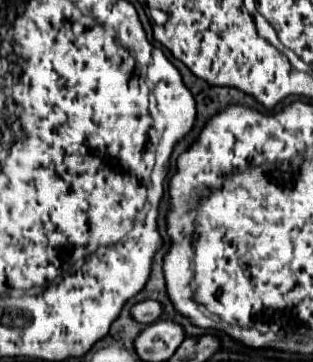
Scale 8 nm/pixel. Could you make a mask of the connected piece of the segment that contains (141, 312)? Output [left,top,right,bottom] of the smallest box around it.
[131,300,161,324]

